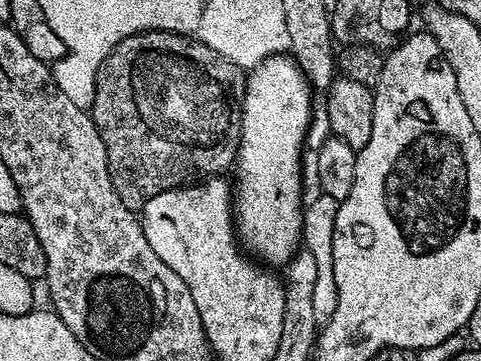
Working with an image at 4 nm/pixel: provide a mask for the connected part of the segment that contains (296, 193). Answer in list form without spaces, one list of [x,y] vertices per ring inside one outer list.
[[[287,53],[272,54],[247,71],[240,104],[240,147],[234,163],[234,225],[241,247],[253,259],[272,268],[283,267],[295,256],[302,242],[304,211],[300,199],[300,165],[308,121],[312,118],[312,97],[308,77],[300,71],[299,62]]]

